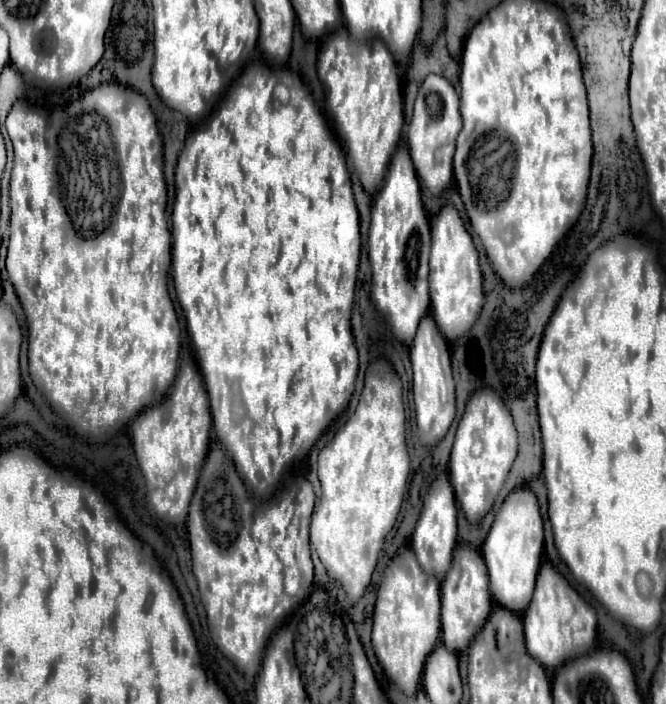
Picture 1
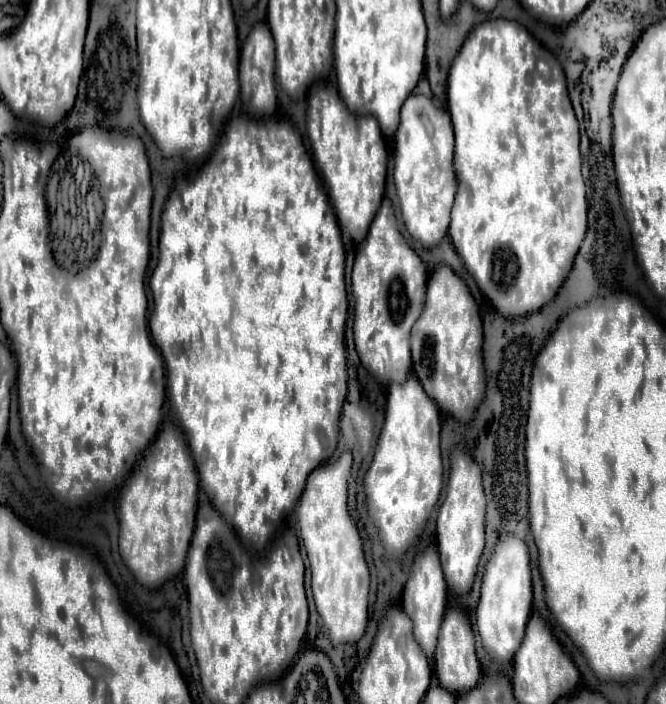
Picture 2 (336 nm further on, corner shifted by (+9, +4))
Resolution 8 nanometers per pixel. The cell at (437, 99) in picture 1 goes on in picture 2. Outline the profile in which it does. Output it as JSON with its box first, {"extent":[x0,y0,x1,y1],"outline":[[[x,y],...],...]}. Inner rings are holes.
{"extent":[395,95,457,249],"outline":[[[423,95],[407,97],[401,109],[401,123],[395,133],[395,187],[401,217],[410,237],[431,249],[447,235],[449,213],[455,201],[457,183],[453,169],[453,125],[449,113]]]}

